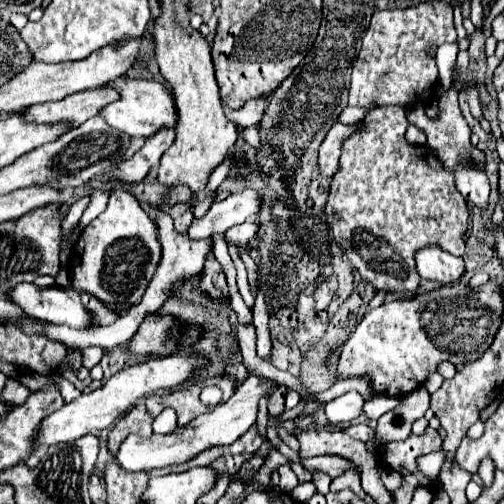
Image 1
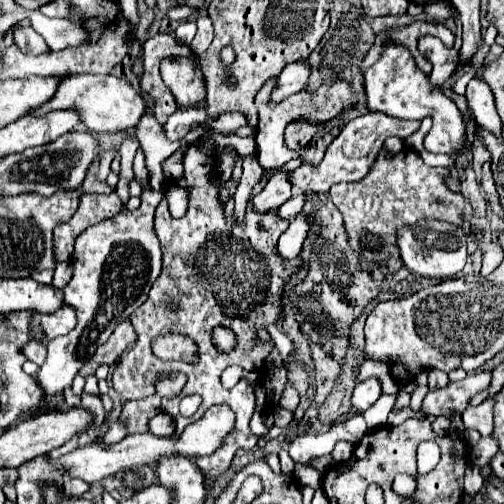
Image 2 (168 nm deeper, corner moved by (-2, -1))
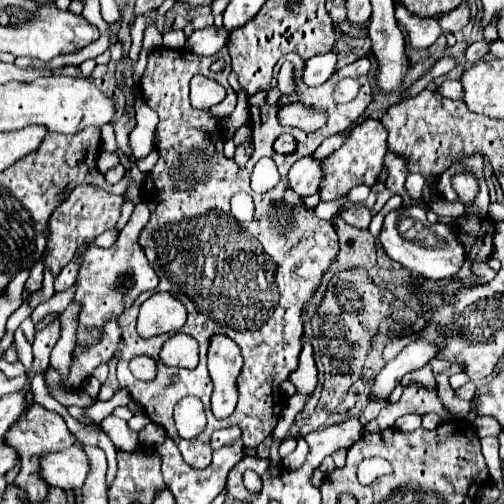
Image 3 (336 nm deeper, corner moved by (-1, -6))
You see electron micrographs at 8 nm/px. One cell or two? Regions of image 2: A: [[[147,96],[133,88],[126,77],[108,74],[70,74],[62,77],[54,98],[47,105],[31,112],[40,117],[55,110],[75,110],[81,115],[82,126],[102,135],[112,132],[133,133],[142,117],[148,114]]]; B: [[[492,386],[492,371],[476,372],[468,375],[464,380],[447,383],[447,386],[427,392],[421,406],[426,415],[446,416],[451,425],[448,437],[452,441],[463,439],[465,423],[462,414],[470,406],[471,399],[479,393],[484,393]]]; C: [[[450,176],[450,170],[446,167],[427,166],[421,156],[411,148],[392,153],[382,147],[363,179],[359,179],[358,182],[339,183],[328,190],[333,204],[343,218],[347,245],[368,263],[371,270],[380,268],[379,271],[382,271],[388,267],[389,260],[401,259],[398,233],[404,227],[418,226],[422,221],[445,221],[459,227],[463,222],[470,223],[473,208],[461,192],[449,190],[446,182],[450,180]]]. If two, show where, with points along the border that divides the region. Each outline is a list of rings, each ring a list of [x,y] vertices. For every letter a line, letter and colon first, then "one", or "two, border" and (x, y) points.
A: one
B: one
C: one

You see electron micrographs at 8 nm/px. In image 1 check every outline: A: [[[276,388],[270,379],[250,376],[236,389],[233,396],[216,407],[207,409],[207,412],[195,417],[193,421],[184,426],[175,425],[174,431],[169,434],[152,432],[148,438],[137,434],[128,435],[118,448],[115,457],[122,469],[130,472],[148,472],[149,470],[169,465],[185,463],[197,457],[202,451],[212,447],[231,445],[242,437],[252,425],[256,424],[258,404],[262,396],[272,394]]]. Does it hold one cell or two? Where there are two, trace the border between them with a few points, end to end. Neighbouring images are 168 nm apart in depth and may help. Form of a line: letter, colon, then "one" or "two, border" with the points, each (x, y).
A: one

